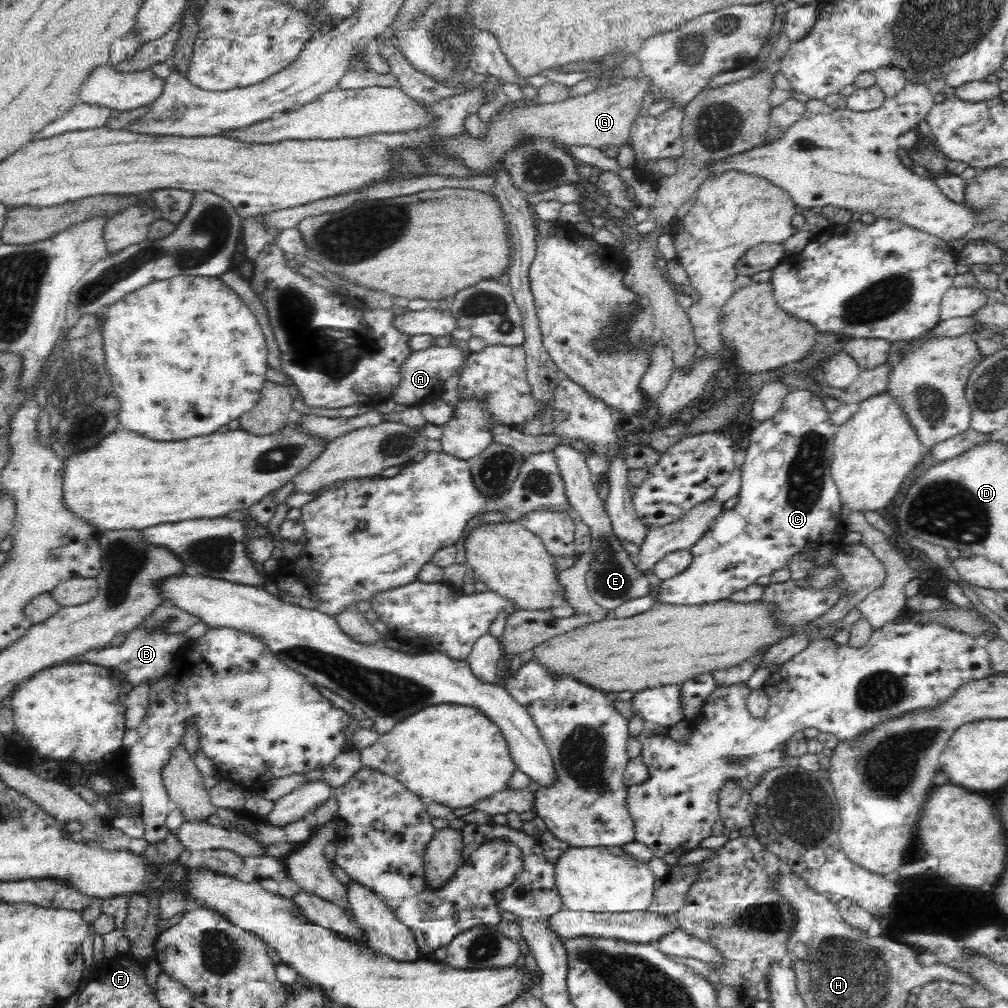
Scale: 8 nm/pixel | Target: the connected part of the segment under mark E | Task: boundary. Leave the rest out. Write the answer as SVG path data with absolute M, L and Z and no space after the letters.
M558 442L556 446L552 446L551 452L554 455L554 461L556 461L558 473L562 477L567 499L574 510L578 512L584 524L588 525L592 531L590 551L594 553L594 562L586 574L586 583L594 603L611 613L613 609L618 608L618 605L624 604L624 602L650 594L649 578L634 569L634 558L620 546L619 538L614 535L604 503L597 497L596 489L594 489L594 479L586 465L587 456L566 442Z

